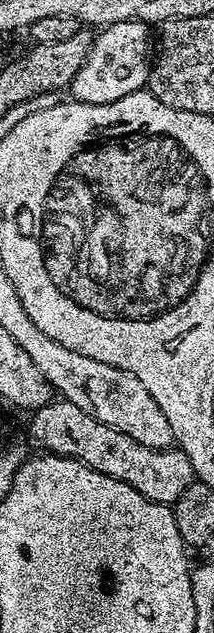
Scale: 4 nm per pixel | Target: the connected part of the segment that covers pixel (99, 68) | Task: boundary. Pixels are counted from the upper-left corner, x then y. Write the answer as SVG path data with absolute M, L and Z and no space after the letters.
M139 19L120 21L103 27L93 36L93 43L83 67L69 83L73 98L79 103L111 103L128 97L147 86L152 62L151 28Z

